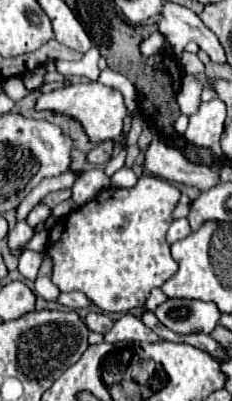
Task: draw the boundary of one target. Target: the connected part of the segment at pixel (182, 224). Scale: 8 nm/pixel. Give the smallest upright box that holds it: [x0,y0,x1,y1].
[166,218,190,244]

